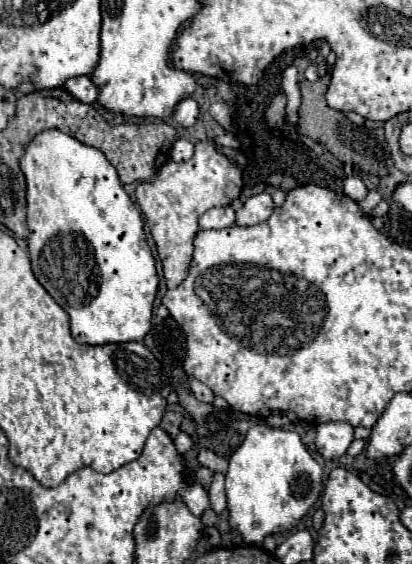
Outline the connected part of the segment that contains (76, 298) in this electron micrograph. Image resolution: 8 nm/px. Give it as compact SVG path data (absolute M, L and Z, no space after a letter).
M51 129L51 131L43 131L39 133L25 149L25 155L21 157L21 171L25 173L27 179L27 227L29 227L29 255L31 255L31 267L33 267L33 275L35 279L45 287L45 291L67 311L67 315L71 317L71 335L77 343L85 343L85 345L105 345L105 343L125 343L125 341L143 341L143 337L149 333L151 329L151 311L153 311L153 301L157 295L157 285L159 285L159 277L157 277L157 267L155 267L155 259L153 253L147 245L145 239L145 229L143 229L143 219L139 209L135 207L135 203L129 199L129 195L125 193L119 175L115 171L115 167L105 159L105 155L89 145L79 143L77 139Z

